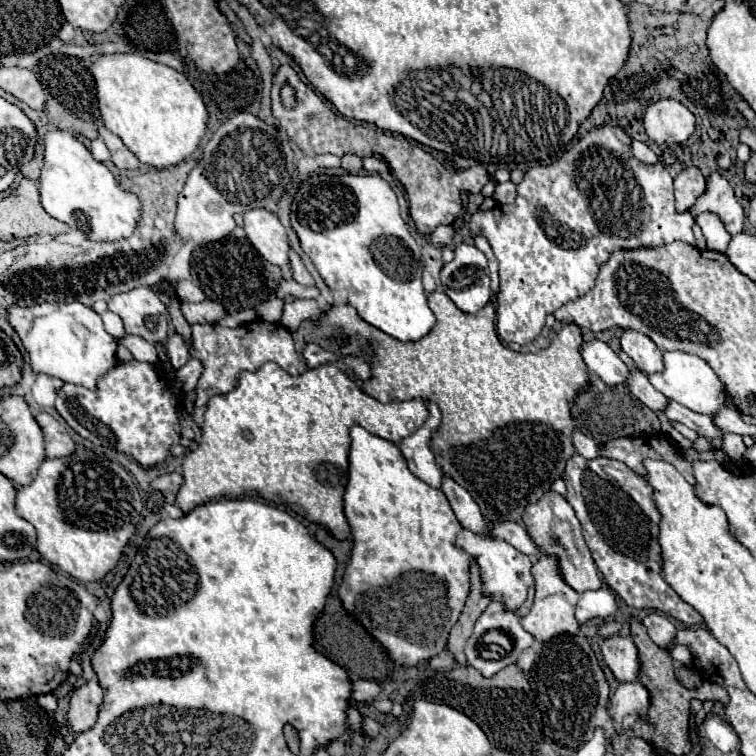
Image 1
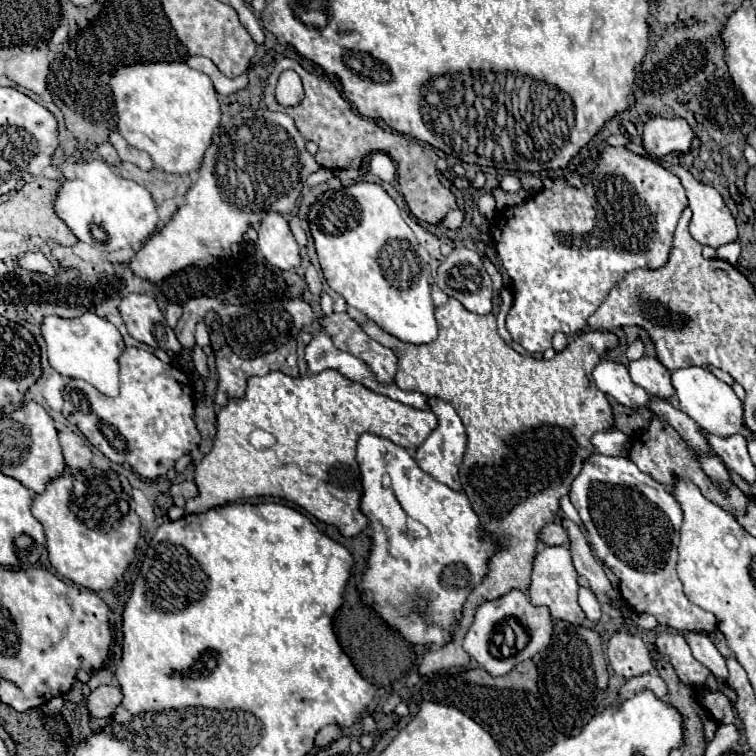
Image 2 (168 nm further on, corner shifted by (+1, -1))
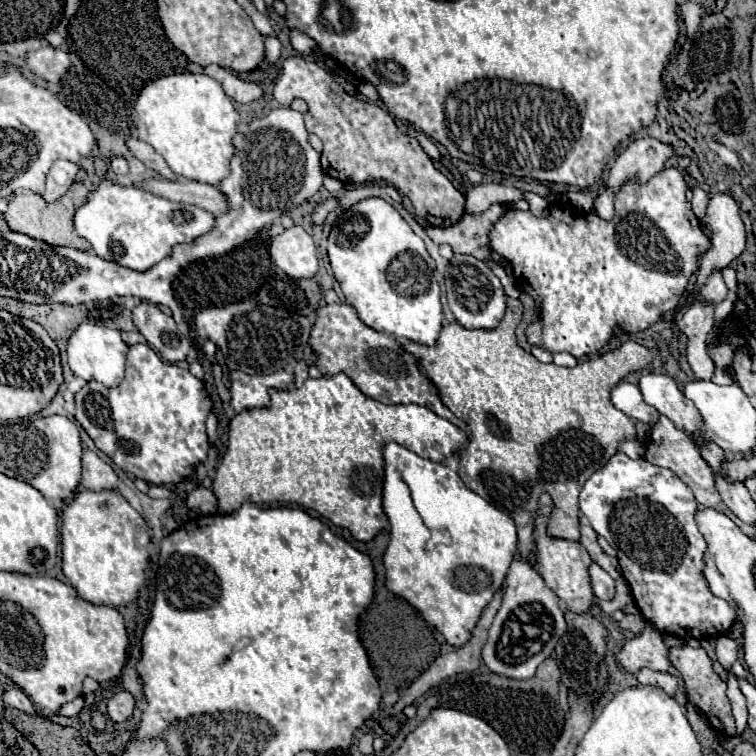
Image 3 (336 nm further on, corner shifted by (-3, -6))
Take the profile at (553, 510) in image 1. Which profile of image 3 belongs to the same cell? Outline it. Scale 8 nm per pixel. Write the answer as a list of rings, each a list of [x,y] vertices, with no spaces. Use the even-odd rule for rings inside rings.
[[[592,562],[592,566],[588,568],[588,574],[590,574],[590,586],[592,586],[594,594],[600,600],[612,600],[614,598],[614,580],[612,580],[612,576],[604,568],[600,568],[596,562]]]

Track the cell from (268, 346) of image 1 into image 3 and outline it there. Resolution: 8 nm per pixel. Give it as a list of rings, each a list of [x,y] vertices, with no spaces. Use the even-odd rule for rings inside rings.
[[[240,370],[230,372],[230,394],[232,394],[232,408],[236,412],[242,412],[246,408],[256,408],[256,406],[268,406],[270,388],[280,388],[288,390],[290,384],[294,384],[294,374],[286,370],[278,370],[268,376],[250,376]]]

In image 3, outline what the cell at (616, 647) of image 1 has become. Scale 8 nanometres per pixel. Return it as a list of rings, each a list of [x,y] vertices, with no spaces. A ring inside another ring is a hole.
[[[648,624],[638,636],[620,648],[616,654],[616,664],[628,674],[636,674],[640,668],[666,672],[670,666],[668,646],[664,644],[662,634],[652,624]]]

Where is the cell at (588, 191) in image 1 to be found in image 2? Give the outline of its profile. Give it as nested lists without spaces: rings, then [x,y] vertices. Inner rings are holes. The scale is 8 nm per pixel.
[[[606,147],[586,187],[574,189],[560,179],[554,181],[554,187],[544,187],[538,195],[526,199],[520,207],[506,209],[504,223],[496,221],[492,235],[502,265],[514,281],[514,307],[506,317],[512,339],[530,353],[542,353],[552,347],[554,333],[560,331],[566,337],[574,337],[586,331],[588,317],[630,271],[666,265],[672,237],[686,205],[686,191],[672,171],[652,159],[634,155],[626,147]]]

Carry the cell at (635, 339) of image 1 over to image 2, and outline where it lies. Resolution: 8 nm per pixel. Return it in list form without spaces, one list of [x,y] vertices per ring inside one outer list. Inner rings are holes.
[[[642,357],[638,361],[632,361],[628,369],[632,381],[652,397],[670,399],[676,393],[670,383],[670,371],[658,359]]]

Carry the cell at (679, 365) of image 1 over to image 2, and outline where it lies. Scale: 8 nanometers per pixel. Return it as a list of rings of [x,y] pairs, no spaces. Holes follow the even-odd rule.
[[[686,367],[672,373],[672,385],[676,389],[676,395],[670,399],[670,403],[684,411],[688,417],[692,417],[706,433],[718,435],[718,437],[730,437],[736,433],[742,433],[744,419],[742,419],[742,401],[732,391],[730,385],[718,381],[712,373],[704,371],[702,367]]]

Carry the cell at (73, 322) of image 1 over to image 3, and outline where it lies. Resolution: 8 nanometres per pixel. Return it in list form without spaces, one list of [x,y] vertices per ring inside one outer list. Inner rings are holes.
[[[100,321],[83,323],[70,334],[66,344],[66,356],[68,364],[74,376],[80,376],[84,380],[96,380],[104,386],[112,388],[118,386],[124,380],[124,364],[126,364],[126,352],[128,346],[120,338],[120,332],[114,328],[108,328]]]

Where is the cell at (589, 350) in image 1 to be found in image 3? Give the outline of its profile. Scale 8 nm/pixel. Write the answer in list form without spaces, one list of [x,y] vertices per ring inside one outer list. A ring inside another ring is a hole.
[[[620,380],[616,386],[612,386],[610,400],[612,400],[612,404],[618,410],[622,410],[626,416],[630,416],[636,422],[654,424],[658,420],[658,410],[652,408],[652,406],[648,406],[642,400],[640,388],[634,386],[634,384],[630,384],[630,382],[626,382],[626,380]]]

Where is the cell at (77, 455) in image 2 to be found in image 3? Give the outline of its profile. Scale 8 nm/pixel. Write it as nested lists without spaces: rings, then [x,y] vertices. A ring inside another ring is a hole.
[[[84,448],[82,454],[82,482],[80,486],[88,490],[102,490],[102,488],[116,488],[118,476],[114,474],[112,466],[106,464],[96,452]]]

